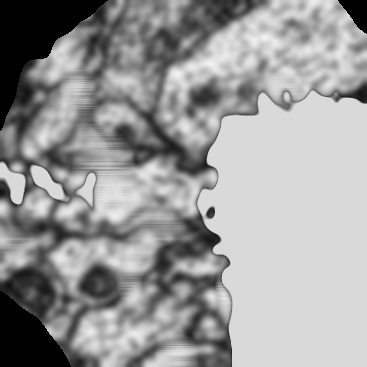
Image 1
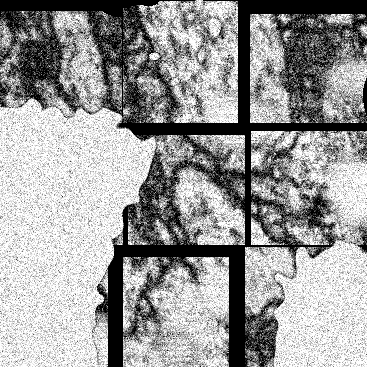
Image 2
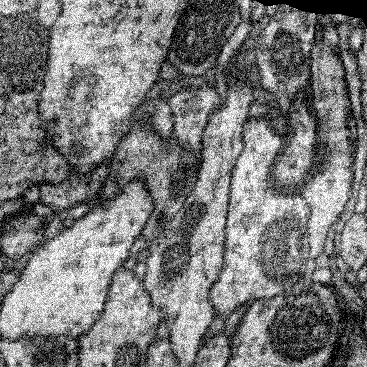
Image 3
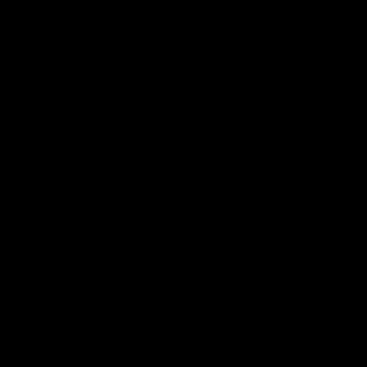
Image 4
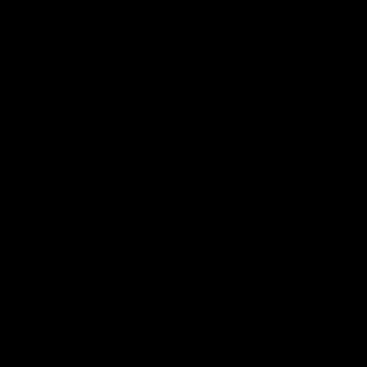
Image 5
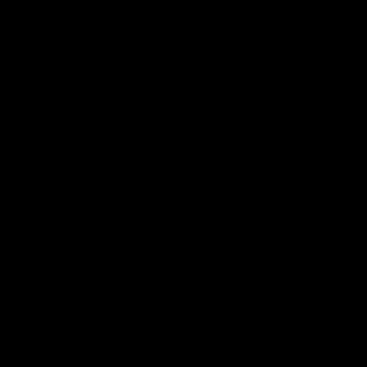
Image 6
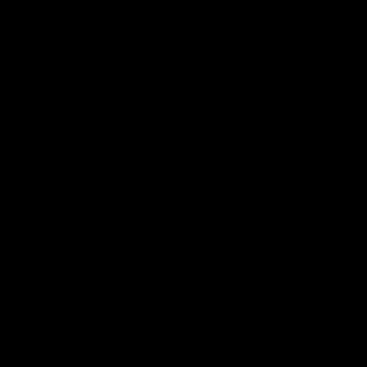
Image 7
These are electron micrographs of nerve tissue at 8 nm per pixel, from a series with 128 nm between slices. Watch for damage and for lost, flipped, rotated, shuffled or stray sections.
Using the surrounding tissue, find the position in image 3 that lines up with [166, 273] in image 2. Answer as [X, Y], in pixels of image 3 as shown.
[149, 275]

